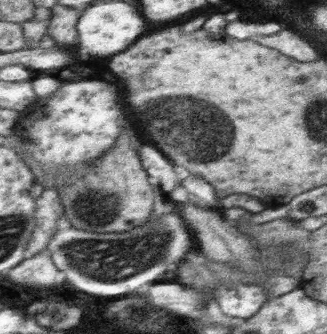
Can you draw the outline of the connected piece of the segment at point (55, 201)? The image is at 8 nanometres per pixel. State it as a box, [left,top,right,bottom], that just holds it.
[28,189,64,258]

